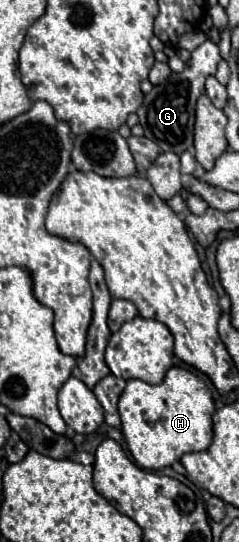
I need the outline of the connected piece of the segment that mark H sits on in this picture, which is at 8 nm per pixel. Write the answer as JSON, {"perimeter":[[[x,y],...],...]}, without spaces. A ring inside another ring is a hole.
{"perimeter":[[[170,368],[166,372],[166,378],[162,384],[148,384],[142,380],[128,380],[120,402],[118,402],[118,414],[122,418],[122,434],[128,444],[130,454],[138,462],[140,468],[146,470],[160,470],[166,468],[182,458],[182,454],[188,452],[200,452],[206,450],[212,442],[212,414],[214,414],[214,400],[208,390],[208,386],[190,370],[186,368]]]}

